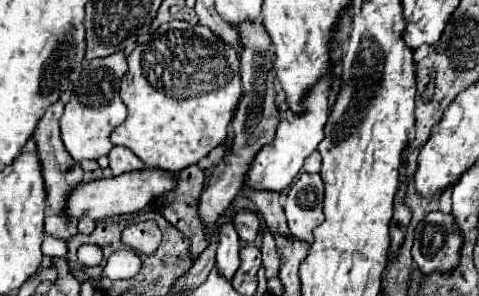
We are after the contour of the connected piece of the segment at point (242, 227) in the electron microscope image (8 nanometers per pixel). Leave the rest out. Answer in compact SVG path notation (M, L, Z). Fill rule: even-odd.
M239 212L233 220L233 226L243 242L253 242L259 232L259 218L253 212Z

